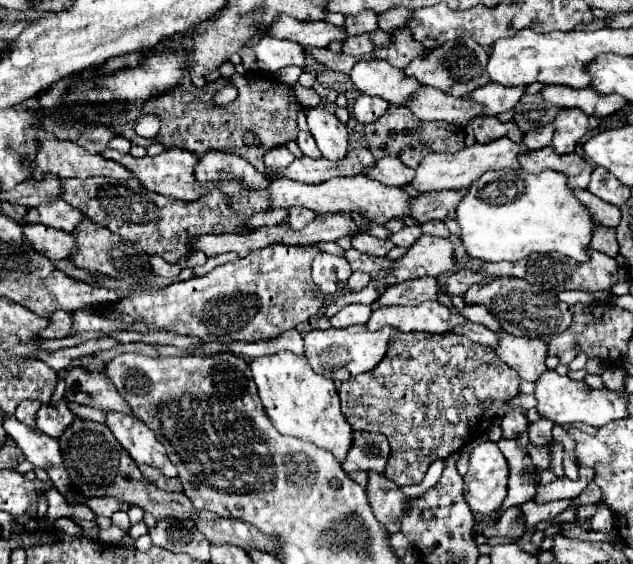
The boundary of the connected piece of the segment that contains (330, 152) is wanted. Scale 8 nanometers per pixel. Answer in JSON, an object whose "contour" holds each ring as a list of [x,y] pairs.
{"contour":[[[322,105],[310,107],[306,111],[306,119],[308,119],[312,137],[316,139],[318,149],[322,151],[322,157],[326,157],[330,161],[342,159],[348,151],[346,125],[342,121],[338,121],[338,117]]]}

